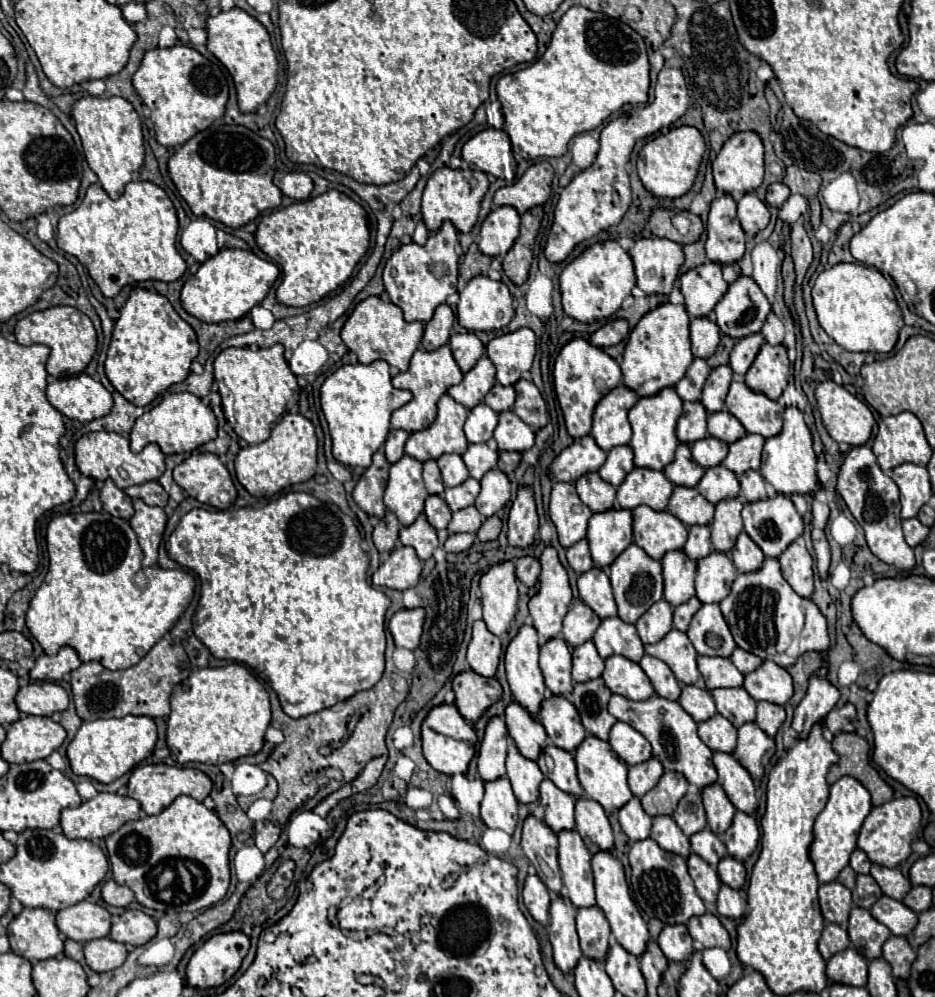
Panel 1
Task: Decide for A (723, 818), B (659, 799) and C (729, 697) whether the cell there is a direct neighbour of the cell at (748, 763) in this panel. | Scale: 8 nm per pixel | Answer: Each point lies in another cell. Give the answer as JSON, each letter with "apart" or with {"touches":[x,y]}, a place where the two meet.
{"A":"apart","B":"apart","C":{"touches":[745,723]}}

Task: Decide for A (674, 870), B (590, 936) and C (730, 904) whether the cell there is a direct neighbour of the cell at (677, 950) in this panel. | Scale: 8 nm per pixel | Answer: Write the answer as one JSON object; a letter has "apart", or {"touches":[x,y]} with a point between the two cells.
{"A":{"touches":[676,924]},"B":"apart","C":"apart"}

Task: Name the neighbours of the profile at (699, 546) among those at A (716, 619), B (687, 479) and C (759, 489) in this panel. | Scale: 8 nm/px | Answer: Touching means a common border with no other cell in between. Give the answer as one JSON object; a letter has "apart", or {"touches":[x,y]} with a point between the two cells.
{"A":"apart","B":"apart","C":"apart"}

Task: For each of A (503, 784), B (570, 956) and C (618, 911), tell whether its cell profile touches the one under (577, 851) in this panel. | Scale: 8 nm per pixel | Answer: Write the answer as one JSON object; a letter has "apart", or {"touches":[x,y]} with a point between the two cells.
{"A":"apart","B":{"touches":[569,900]},"C":{"touches":[593,880]}}

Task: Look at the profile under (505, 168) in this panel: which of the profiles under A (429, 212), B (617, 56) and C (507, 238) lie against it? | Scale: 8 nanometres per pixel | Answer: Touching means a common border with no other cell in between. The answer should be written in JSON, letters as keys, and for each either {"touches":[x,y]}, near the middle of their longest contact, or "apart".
{"A":{"touches":[478,170]},"B":{"touches":[509,139]},"C":"apart"}

